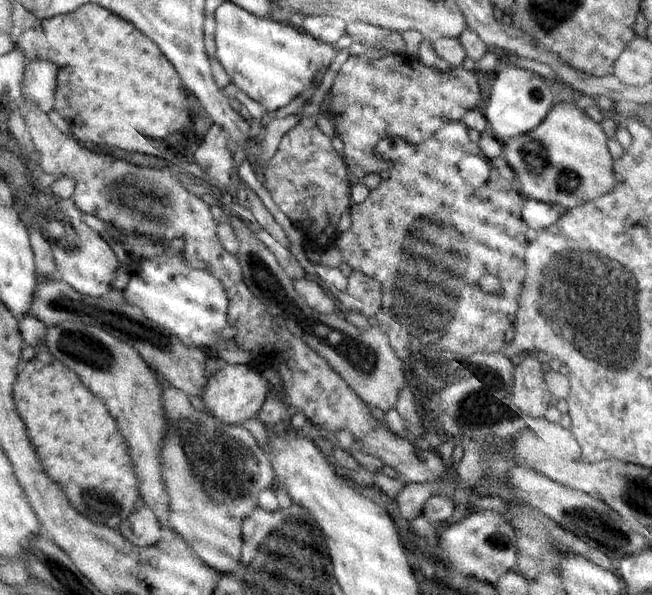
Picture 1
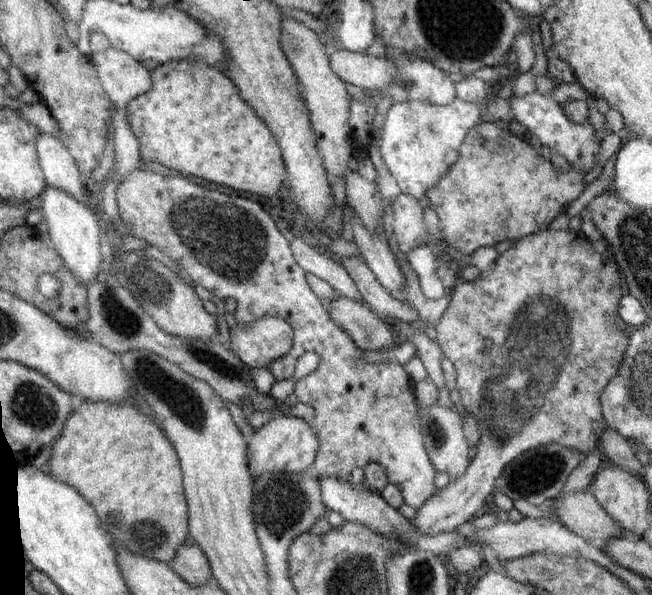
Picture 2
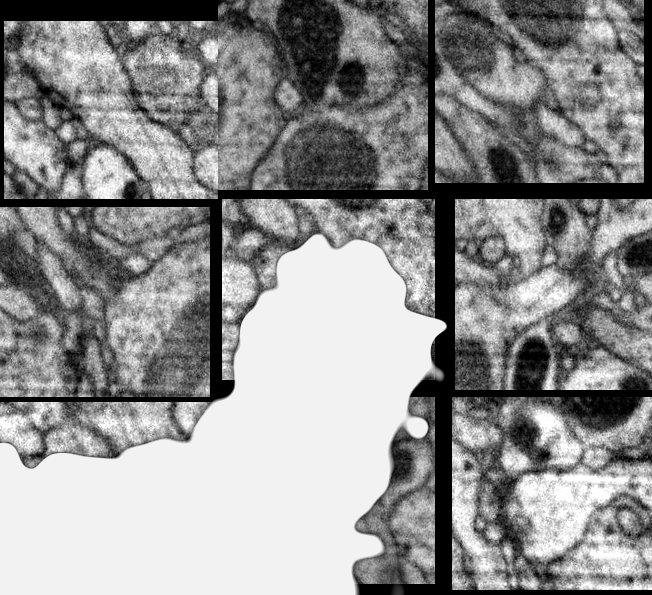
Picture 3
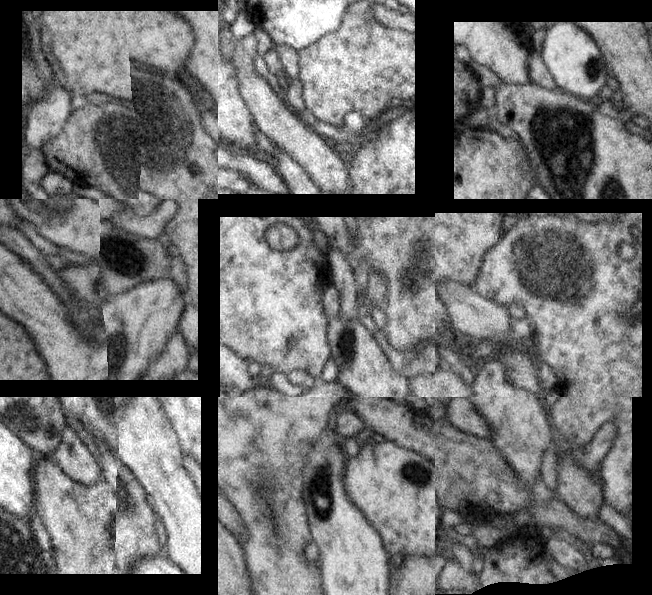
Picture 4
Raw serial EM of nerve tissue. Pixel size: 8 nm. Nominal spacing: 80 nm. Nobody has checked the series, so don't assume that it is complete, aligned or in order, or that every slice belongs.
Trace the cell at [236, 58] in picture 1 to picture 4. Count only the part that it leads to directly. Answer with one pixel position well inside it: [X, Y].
[296, 0]

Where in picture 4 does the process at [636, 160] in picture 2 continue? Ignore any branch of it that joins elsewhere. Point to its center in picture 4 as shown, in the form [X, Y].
[574, 59]

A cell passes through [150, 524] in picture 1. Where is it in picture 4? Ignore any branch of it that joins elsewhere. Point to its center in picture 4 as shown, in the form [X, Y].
[74, 457]

